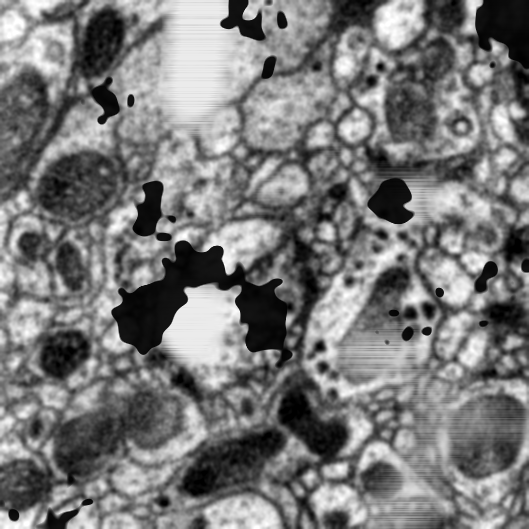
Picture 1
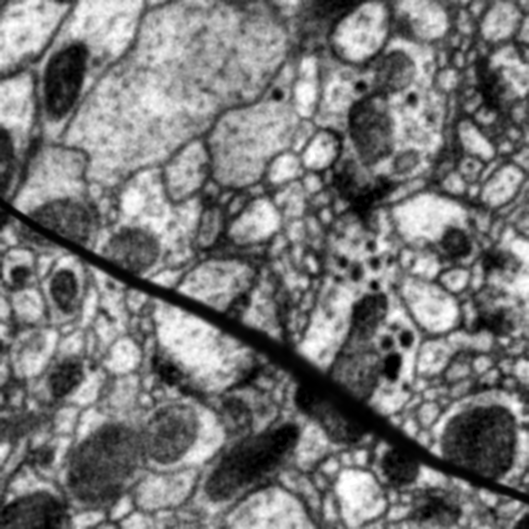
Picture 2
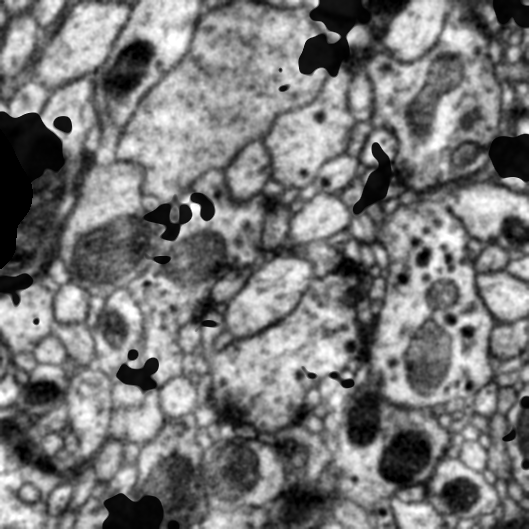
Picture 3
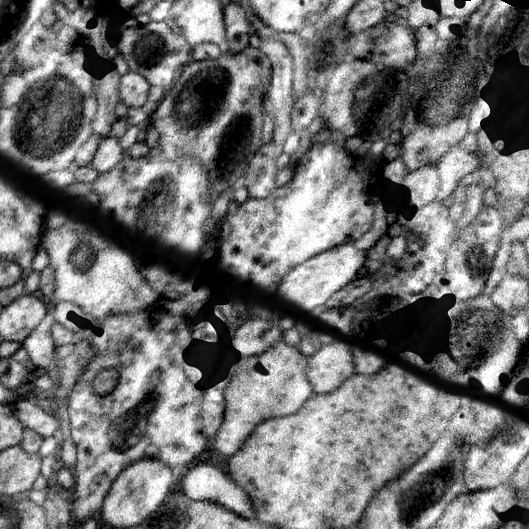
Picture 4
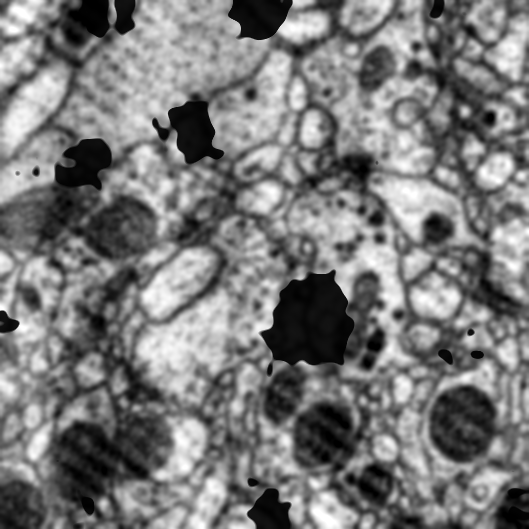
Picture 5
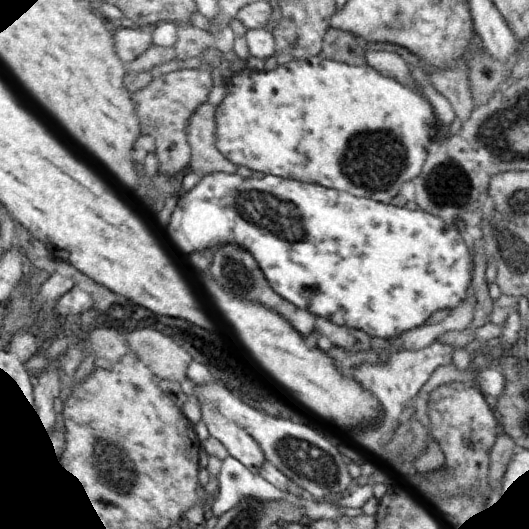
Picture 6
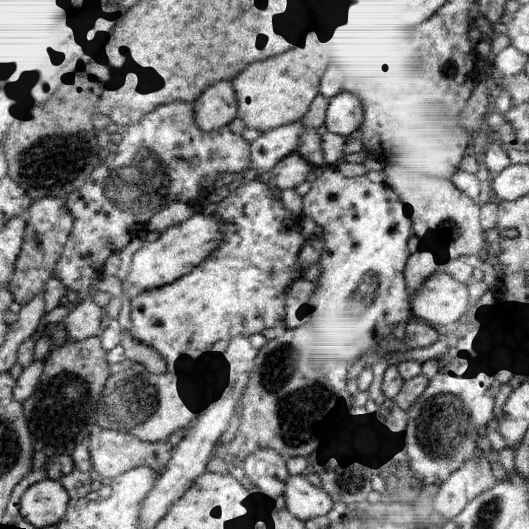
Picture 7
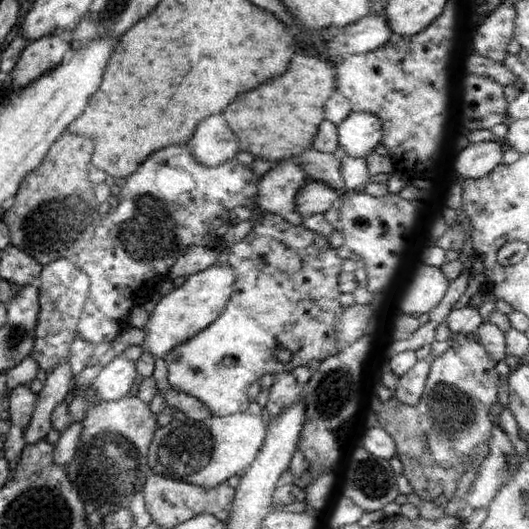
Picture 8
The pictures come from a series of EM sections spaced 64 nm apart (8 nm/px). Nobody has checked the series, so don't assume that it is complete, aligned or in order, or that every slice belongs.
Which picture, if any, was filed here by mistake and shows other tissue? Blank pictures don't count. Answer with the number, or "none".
6

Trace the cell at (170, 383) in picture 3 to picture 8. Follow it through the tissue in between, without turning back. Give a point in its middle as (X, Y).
(116, 381)

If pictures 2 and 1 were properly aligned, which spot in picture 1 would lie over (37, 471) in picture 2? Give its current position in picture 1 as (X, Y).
(25, 438)

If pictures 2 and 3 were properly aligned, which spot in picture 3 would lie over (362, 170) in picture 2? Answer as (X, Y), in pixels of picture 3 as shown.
(422, 166)

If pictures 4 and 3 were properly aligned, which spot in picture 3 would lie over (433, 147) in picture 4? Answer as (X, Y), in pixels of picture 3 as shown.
(170, 436)

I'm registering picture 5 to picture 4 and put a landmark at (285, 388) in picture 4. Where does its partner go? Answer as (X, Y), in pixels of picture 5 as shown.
(226, 117)

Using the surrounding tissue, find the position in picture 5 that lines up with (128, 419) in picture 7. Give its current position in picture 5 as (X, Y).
(146, 461)

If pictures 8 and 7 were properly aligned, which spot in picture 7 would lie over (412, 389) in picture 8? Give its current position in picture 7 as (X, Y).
(409, 395)

